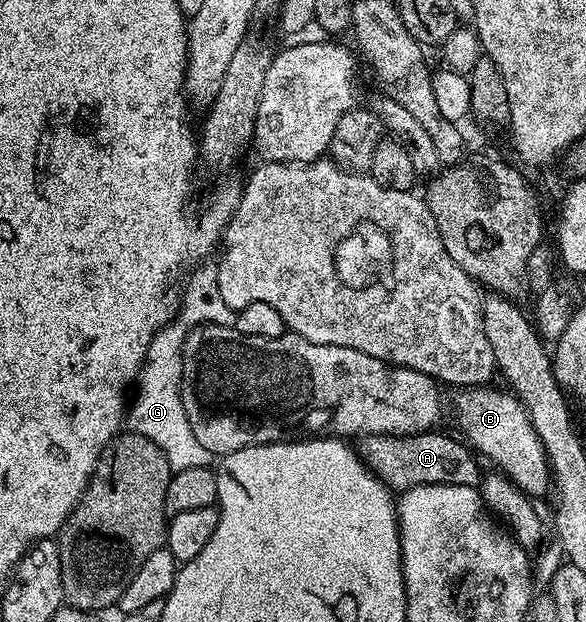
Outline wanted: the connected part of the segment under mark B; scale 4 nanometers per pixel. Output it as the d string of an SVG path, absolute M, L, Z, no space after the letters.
M463 387L455 397L455 417L459 420L462 436L480 458L488 457L494 468L507 477L528 497L538 499L552 484L547 452L533 431L533 423L525 407L510 391L498 393L492 387Z

